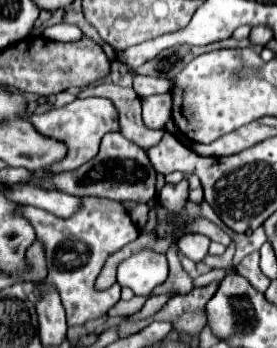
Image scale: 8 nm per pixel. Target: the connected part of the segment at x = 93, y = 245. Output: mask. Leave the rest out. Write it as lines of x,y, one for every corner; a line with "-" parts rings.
86,197
86,207
80,209
76,215
70,219
60,219
54,217
52,213
38,209
38,207
28,207
20,205
16,209
20,217
26,217
34,231
36,231
36,241
44,245
46,253
46,263
48,263
48,275
42,283
34,287
34,295
42,297
46,287
52,287
60,293
62,305
66,309
66,321
68,327
72,325
84,325
92,319
98,319
108,313
112,305
120,301
120,285
112,285
106,293
98,293
94,289
94,279
102,271
106,259
120,251
124,245
132,243
140,231
132,223
130,212
122,206
120,202
98,199
98,197

